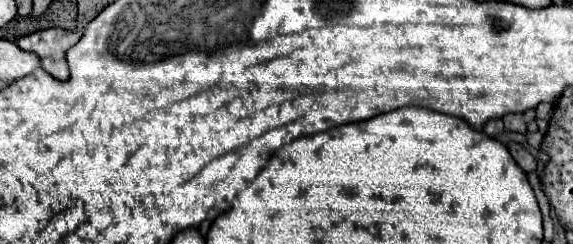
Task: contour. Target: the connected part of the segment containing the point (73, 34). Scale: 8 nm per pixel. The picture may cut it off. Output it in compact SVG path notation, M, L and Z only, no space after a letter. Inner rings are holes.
M47 28L23 36L17 40L19 48L29 50L41 58L41 66L57 80L69 78L69 68L65 52L79 42L83 30L65 30L65 28Z

